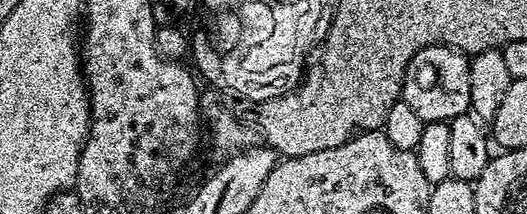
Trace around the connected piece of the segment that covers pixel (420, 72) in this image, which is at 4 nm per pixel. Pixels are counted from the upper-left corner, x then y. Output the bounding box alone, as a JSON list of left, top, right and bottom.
[403,45,472,123]

